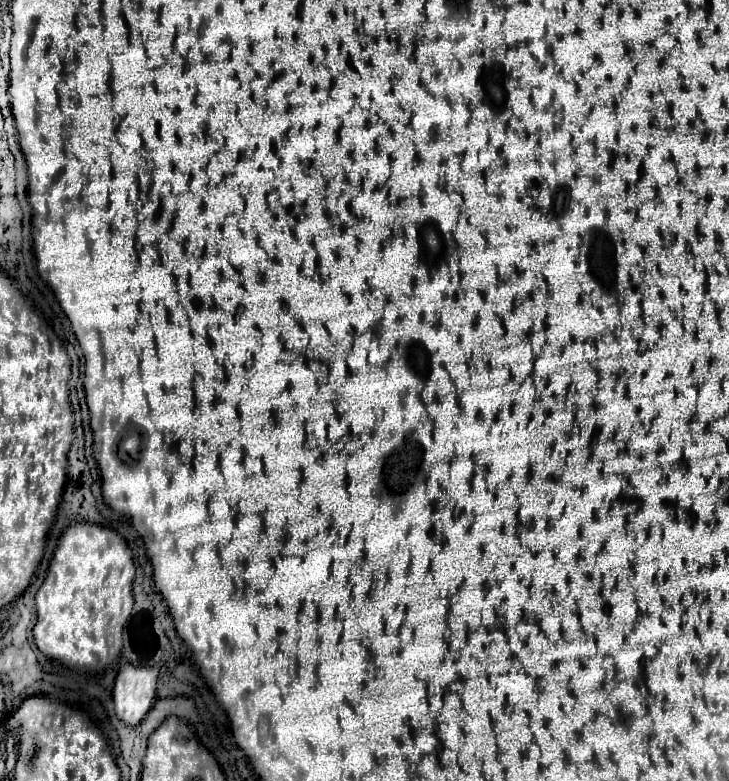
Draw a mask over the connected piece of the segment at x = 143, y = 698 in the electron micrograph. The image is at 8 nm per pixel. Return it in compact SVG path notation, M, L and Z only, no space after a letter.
M122 663L114 681L114 705L116 715L126 725L138 725L156 701L158 667L134 667L134 663Z

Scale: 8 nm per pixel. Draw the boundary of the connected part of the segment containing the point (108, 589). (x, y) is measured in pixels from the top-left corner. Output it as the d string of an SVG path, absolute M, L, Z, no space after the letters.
M74 523L64 529L56 543L56 551L48 563L46 579L36 593L38 621L34 625L36 647L52 659L58 659L66 667L84 671L104 671L122 651L122 629L130 617L134 597L134 561L132 551L124 539L116 539L112 531L92 523Z

